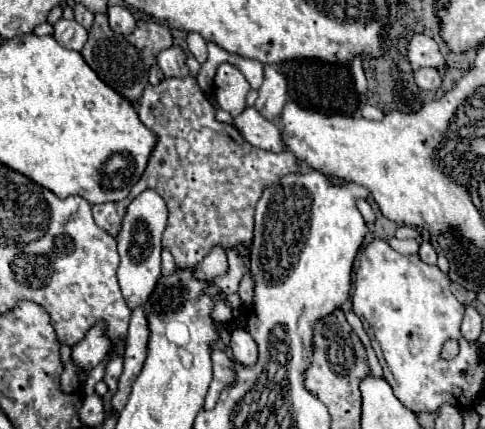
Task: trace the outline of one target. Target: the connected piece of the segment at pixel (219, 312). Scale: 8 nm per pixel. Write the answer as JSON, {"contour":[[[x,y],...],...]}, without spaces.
{"contour":[[[218,302],[218,304],[214,306],[212,316],[214,316],[214,320],[216,320],[216,322],[226,322],[226,320],[230,320],[230,318],[232,318],[232,310],[230,310],[230,306],[228,306],[228,304]]]}

